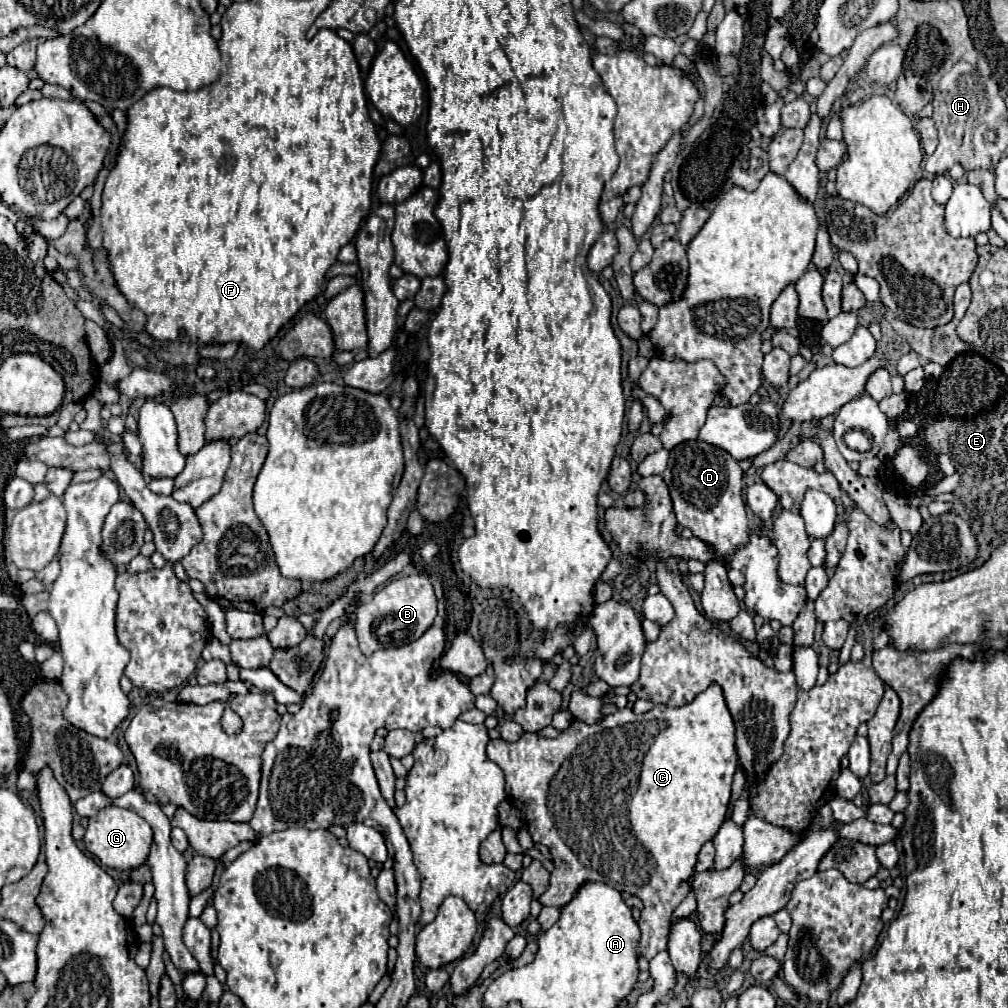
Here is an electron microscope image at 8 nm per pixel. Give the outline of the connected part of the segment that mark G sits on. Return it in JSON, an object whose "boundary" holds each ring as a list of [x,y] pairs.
{"boundary":[[[115,805],[103,807],[103,811],[93,815],[88,820],[87,831],[85,831],[85,837],[83,837],[85,849],[93,857],[97,857],[101,865],[113,867],[113,869],[119,869],[119,871],[129,871],[129,869],[143,865],[147,861],[151,841],[153,841],[151,825],[143,817],[135,815],[135,811],[121,809],[121,807],[115,807]]]}

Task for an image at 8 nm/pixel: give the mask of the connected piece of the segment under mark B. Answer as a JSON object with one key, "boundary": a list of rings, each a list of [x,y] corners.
{"boundary":[[[411,575],[393,579],[381,591],[377,591],[369,601],[361,603],[357,609],[357,637],[363,655],[371,655],[377,649],[403,647],[417,641],[435,621],[437,599],[433,585],[427,575]]]}

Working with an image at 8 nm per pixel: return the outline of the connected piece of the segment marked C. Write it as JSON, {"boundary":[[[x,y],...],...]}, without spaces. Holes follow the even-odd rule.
{"boundary":[[[711,685],[683,707],[657,705],[647,715],[635,715],[625,707],[593,725],[575,719],[571,727],[555,739],[535,733],[523,733],[515,743],[493,739],[487,745],[487,755],[503,769],[507,799],[525,813],[533,841],[545,845],[553,855],[555,869],[549,889],[539,897],[539,903],[563,907],[575,897],[575,891],[579,891],[583,883],[607,883],[643,901],[639,921],[641,955],[651,959],[659,951],[665,951],[671,913],[691,891],[689,879],[695,869],[697,853],[717,835],[725,821],[731,781],[739,765],[735,725],[721,687]],[[623,845],[629,847],[627,857],[621,857],[615,849]]]}

